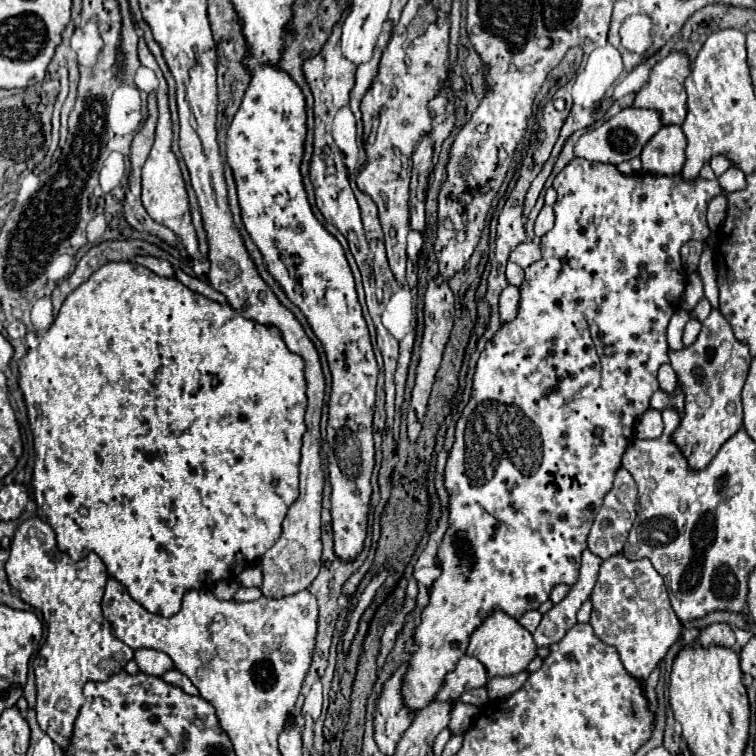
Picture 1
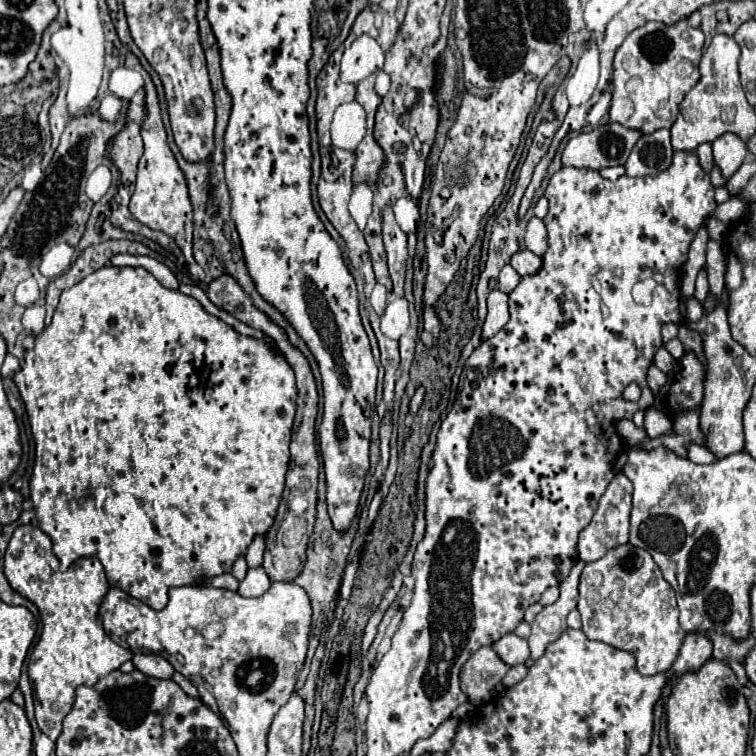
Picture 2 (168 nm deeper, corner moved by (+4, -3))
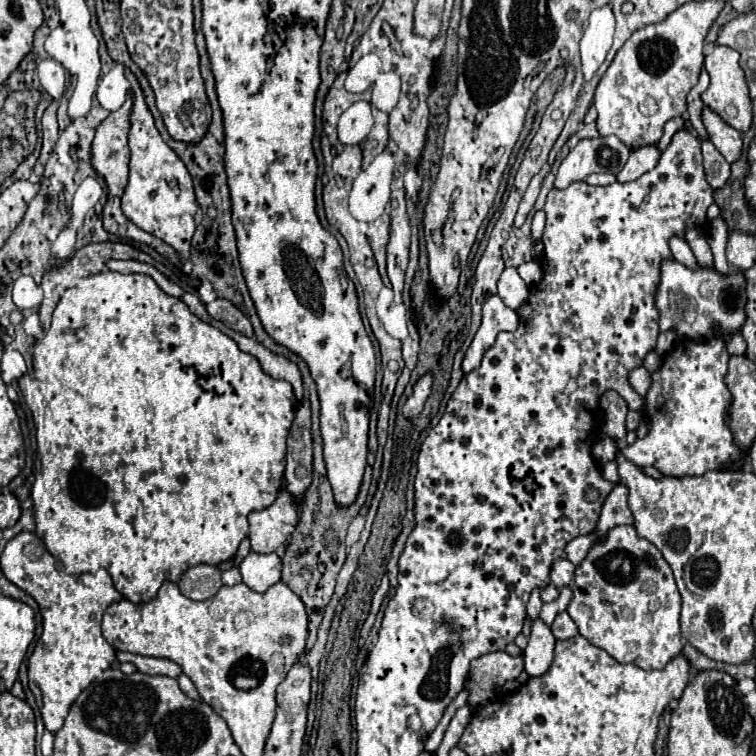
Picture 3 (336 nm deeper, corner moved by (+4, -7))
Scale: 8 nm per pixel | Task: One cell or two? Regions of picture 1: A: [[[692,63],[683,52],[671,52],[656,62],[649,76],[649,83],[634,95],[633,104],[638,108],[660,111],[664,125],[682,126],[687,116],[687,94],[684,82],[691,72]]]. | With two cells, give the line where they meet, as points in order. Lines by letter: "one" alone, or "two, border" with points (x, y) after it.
A: one

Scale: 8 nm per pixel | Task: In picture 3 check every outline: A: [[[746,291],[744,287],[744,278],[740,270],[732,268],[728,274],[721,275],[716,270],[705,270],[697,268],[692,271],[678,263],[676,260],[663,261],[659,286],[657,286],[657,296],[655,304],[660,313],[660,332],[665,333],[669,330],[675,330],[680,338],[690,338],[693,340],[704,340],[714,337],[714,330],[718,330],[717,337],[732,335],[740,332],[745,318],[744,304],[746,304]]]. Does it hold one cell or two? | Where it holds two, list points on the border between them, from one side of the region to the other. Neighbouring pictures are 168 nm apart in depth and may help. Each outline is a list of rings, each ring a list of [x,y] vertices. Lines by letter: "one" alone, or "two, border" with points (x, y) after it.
A: one

